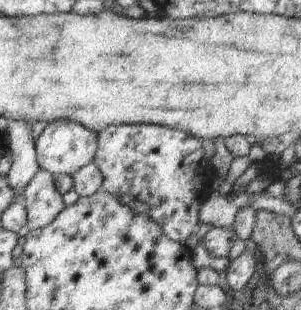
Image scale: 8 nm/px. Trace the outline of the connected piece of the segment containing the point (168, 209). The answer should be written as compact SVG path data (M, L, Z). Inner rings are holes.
M123 124L120 126L109 126L106 127L104 130L101 130L97 133L97 143L98 148L94 157L94 164L101 170L103 176L103 183L101 190L110 193L116 197L121 195L133 195L135 199L141 201L141 203L147 203L150 207L148 215L152 220L155 220L158 223L158 226L163 230L163 233L169 239L172 239L176 242L184 241L197 229L199 226L199 212L204 201L201 201L201 195L205 193L199 193L199 189L197 189L197 175L201 173L201 169L203 167L209 167L209 163L212 162L216 152L216 145L214 140L206 140L206 139L199 139L198 137L193 137L189 135L186 131L183 131L179 128L168 128L159 124Z

